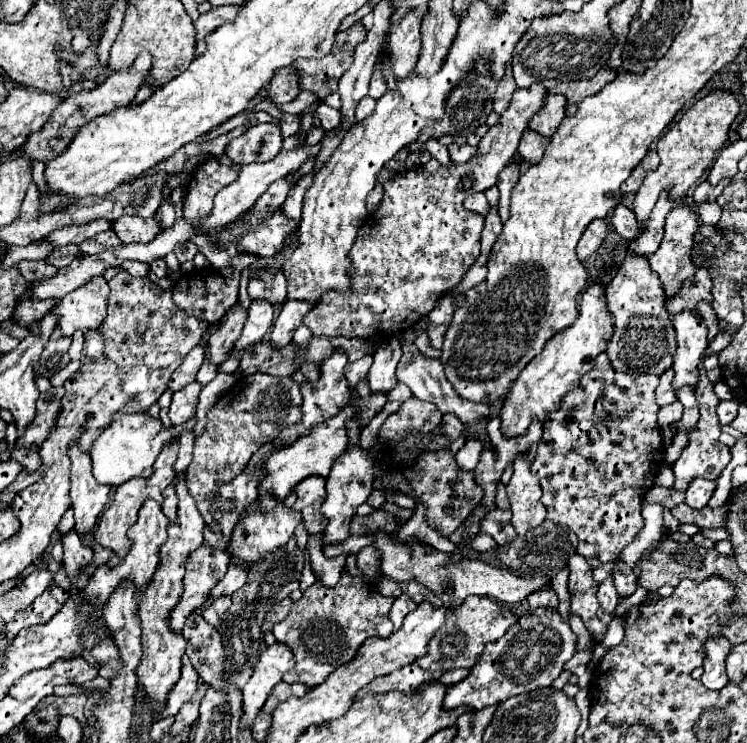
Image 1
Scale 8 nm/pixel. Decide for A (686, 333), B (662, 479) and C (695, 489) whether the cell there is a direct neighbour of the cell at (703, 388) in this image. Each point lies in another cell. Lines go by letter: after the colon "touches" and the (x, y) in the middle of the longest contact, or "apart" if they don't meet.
A: touches (698, 378)
B: touches (673, 476)
C: touches (698, 477)

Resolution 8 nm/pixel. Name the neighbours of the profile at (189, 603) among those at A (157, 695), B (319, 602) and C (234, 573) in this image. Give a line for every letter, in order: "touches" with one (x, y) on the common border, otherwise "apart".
A: touches (182, 590)
B: apart
C: touches (218, 582)

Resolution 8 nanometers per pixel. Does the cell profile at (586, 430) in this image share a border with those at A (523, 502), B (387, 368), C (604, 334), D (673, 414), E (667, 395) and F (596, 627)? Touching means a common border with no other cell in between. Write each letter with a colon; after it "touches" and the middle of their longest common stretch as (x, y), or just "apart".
A: touches (541, 490)
B: apart
C: touches (576, 386)
D: touches (657, 419)
E: touches (654, 393)
F: touches (586, 559)

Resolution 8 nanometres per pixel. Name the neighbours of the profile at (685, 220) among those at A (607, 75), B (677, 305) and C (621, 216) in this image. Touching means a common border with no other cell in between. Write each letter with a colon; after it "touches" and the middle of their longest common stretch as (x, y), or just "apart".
A: apart
B: touches (682, 283)
C: apart

